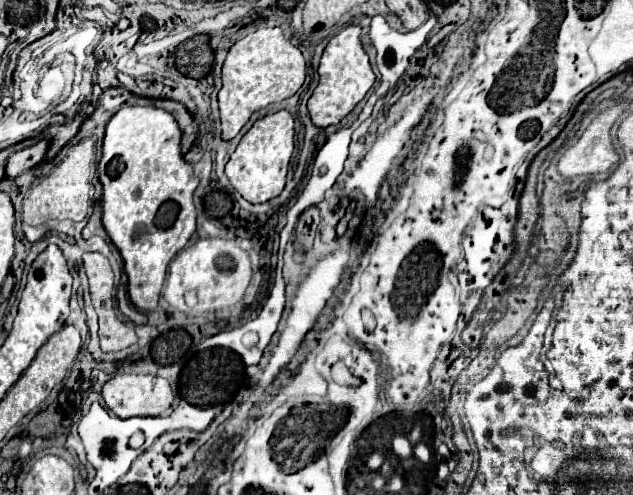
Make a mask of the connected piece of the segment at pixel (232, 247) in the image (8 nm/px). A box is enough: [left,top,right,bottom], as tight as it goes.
[164,237,252,315]

